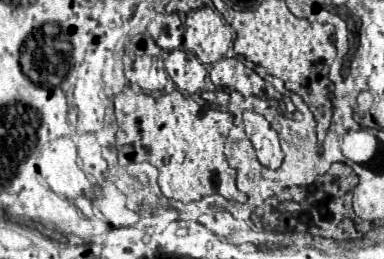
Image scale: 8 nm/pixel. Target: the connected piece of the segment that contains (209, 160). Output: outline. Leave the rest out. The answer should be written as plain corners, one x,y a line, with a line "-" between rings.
128,86
114,98
116,108
116,150
120,162
150,162
160,172
160,190
166,198
192,202
220,192
228,200
246,202
236,188
236,172
224,158
224,140
234,126
228,112
200,104
182,96
178,90
164,96
142,94

